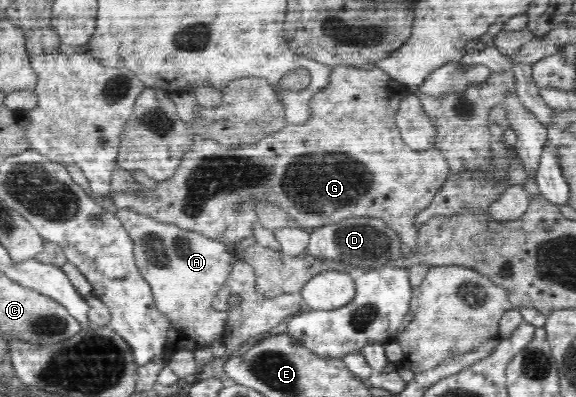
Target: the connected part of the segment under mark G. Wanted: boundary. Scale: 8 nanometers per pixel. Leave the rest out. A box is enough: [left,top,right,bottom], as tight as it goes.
[112,65,450,250]

